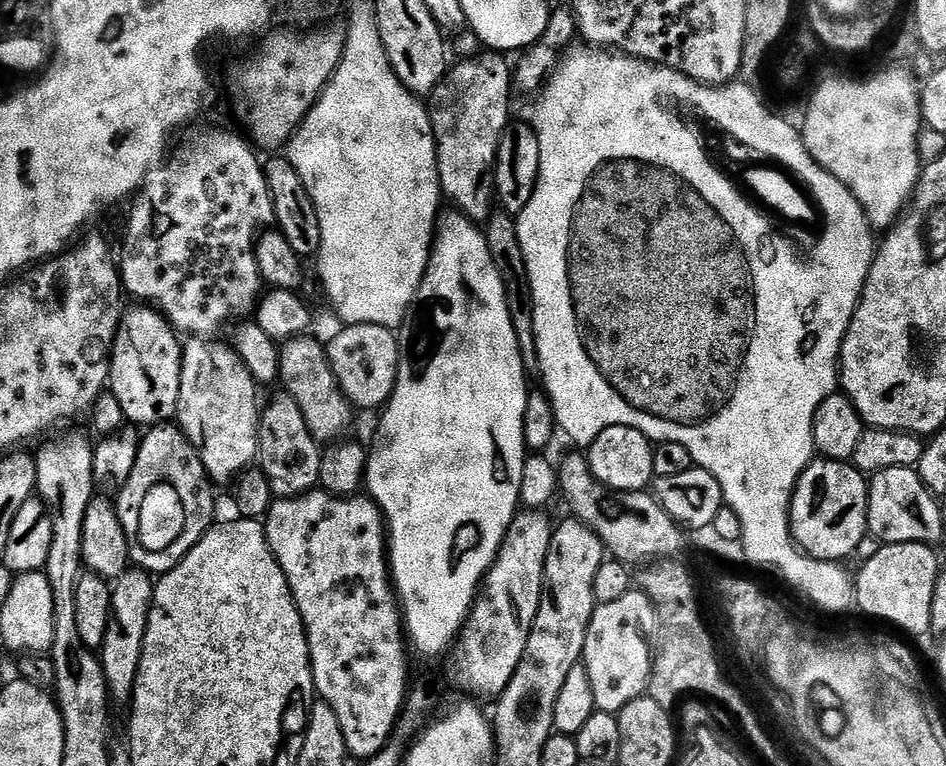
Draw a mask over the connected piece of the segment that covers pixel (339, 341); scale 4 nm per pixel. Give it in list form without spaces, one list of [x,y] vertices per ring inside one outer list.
[[[350,324],[341,327],[341,329],[341,332],[332,341],[327,341],[326,351],[336,380],[344,392],[344,397],[357,409],[383,409],[392,398],[392,392],[396,388],[398,370],[400,369],[400,341],[397,333],[393,329],[383,328],[377,324]]]

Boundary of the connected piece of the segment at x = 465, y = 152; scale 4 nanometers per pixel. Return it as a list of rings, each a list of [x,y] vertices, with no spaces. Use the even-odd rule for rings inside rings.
[[[484,54],[477,60],[464,60],[449,67],[444,81],[432,92],[430,115],[432,133],[436,135],[436,161],[440,171],[440,191],[452,199],[451,207],[473,222],[487,221],[492,215],[496,194],[496,155],[502,134],[510,123],[508,103],[514,93],[514,72],[503,55]]]

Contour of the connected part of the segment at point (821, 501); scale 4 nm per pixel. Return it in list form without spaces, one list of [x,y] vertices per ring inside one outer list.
[[[813,459],[792,492],[790,527],[793,540],[814,560],[844,562],[863,542],[864,536],[869,535],[868,485],[865,473],[851,463]]]

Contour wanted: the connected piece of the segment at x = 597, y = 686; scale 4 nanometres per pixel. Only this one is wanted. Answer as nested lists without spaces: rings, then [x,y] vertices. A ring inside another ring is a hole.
[[[639,590],[622,594],[622,598],[615,602],[597,604],[592,611],[590,626],[586,630],[582,666],[590,674],[590,686],[599,711],[618,714],[630,702],[647,693],[648,683],[652,680],[654,648],[652,652],[644,624],[656,623],[652,599]]]

